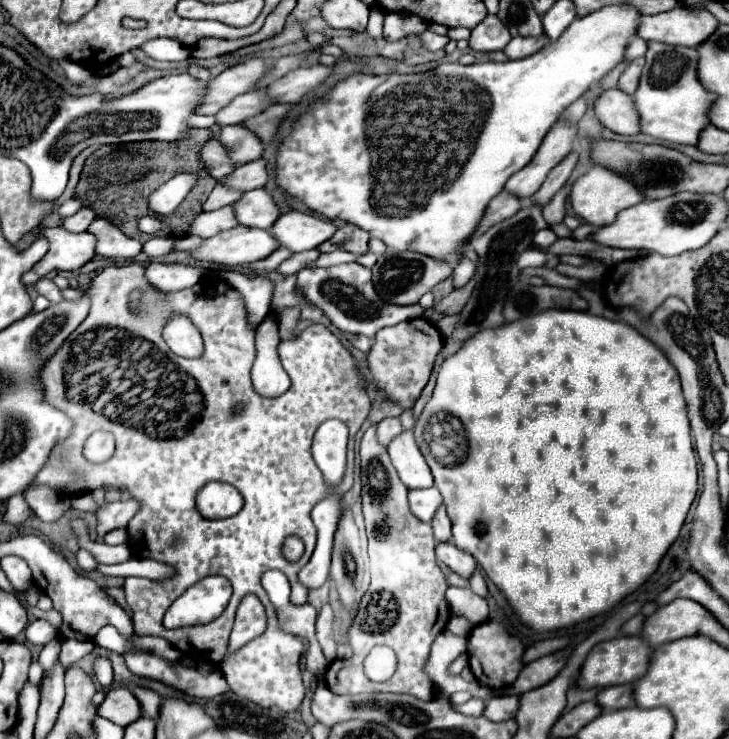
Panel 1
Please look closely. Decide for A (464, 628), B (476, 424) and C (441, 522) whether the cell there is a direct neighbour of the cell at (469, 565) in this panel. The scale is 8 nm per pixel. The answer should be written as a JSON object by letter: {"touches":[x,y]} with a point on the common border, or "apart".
{"A":"apart","B":{"touches":[466,551]},"C":{"touches":[443,541]}}

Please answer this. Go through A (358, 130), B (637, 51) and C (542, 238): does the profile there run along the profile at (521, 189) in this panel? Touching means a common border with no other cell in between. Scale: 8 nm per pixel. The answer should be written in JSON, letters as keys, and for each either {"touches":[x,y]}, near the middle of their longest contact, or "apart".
{"A":{"touches":[530,158]},"B":"apart","C":"apart"}

